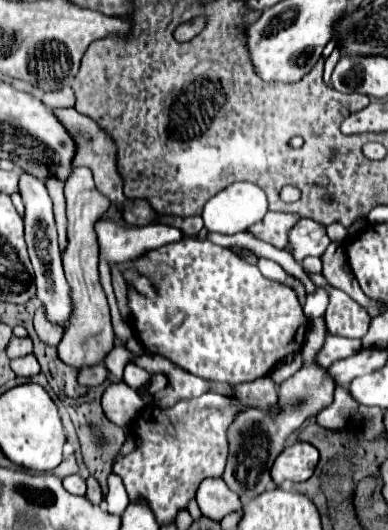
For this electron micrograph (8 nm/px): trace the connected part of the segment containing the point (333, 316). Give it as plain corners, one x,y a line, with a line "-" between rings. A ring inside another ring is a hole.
307,273
307,276
315,285
324,287
330,295
330,307
324,315
330,333
346,337
364,337
370,325
366,309
360,307
354,299
350,299
344,291
332,287
321,273

